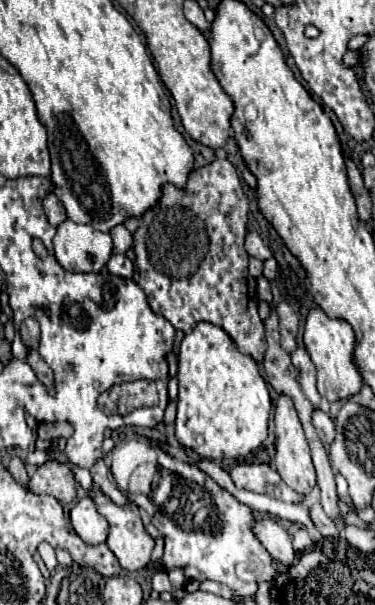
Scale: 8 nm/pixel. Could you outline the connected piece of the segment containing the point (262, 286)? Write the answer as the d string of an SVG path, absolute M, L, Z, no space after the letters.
M259 276L259 278L256 279L256 283L257 283L257 297L259 298L259 300L271 302L273 298L271 298L270 282L267 282L267 278Z

